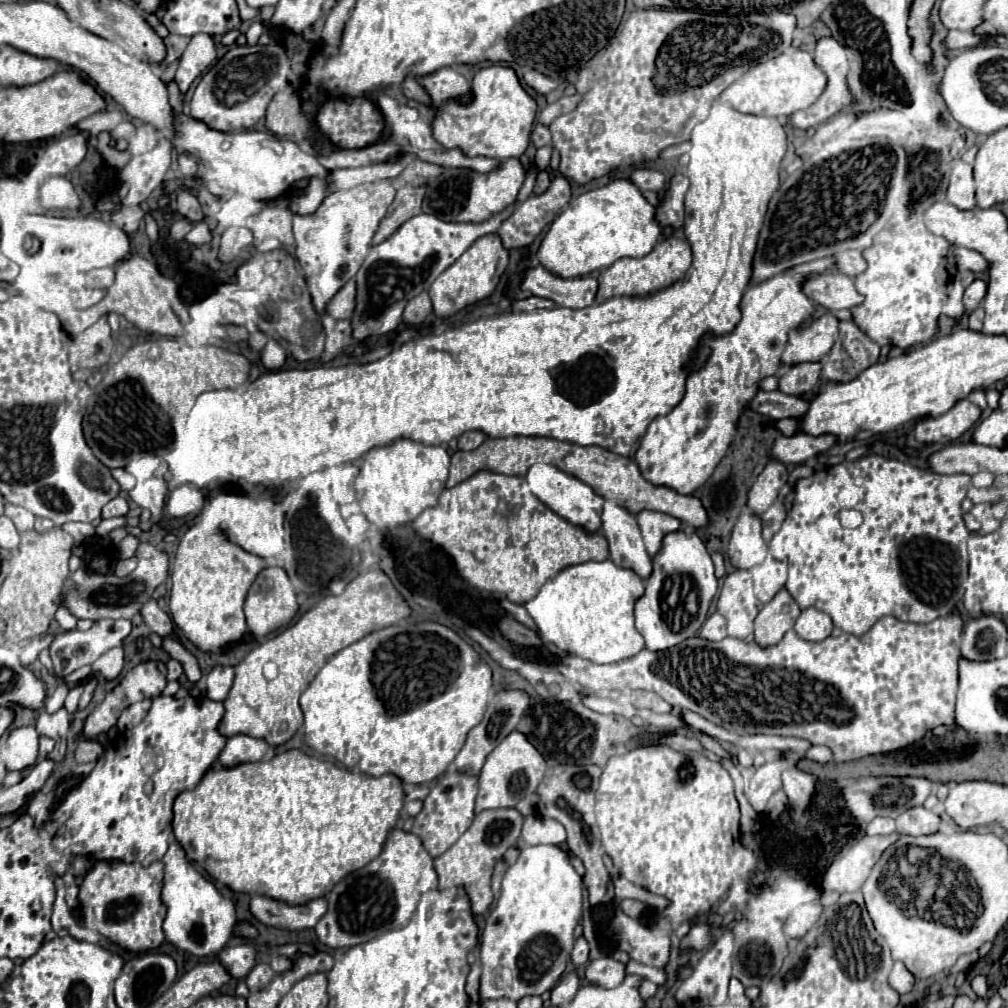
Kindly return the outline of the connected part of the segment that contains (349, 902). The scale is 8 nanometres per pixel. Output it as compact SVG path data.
M394 829L382 853L360 871L342 879L328 895L328 911L316 925L316 935L330 949L354 947L378 935L400 929L414 915L420 895L438 887L438 875L432 857L424 851L420 839L412 833Z

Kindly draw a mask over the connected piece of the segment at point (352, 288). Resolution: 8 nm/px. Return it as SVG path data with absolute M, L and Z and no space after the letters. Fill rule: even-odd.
M348 281L326 305L326 315L332 319L350 319L352 317L352 303L356 295L356 283Z

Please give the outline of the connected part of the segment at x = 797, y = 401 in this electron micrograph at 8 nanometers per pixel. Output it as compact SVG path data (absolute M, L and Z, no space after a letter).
M758 391L748 407L760 415L782 419L782 417L802 417L808 409L808 401L802 397L780 395L780 391Z

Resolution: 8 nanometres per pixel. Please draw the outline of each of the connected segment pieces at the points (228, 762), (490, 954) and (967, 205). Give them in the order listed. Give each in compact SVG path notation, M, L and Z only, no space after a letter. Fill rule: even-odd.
M236 735L226 741L222 753L218 755L218 761L222 767L236 767L240 763L254 763L254 761L260 761L268 749L270 749L270 745L264 743L262 739Z
M554 845L524 847L518 861L504 873L500 897L490 915L484 919L482 939L480 939L480 997L482 999L512 999L520 1001L528 995L542 995L550 991L562 973L566 971L572 947L574 947L574 927L582 915L582 877L574 871L564 851Z
M956 161L950 169L950 181L946 189L946 201L960 207L960 209L972 209L976 207L974 199L974 179L972 179L972 165L964 161Z

